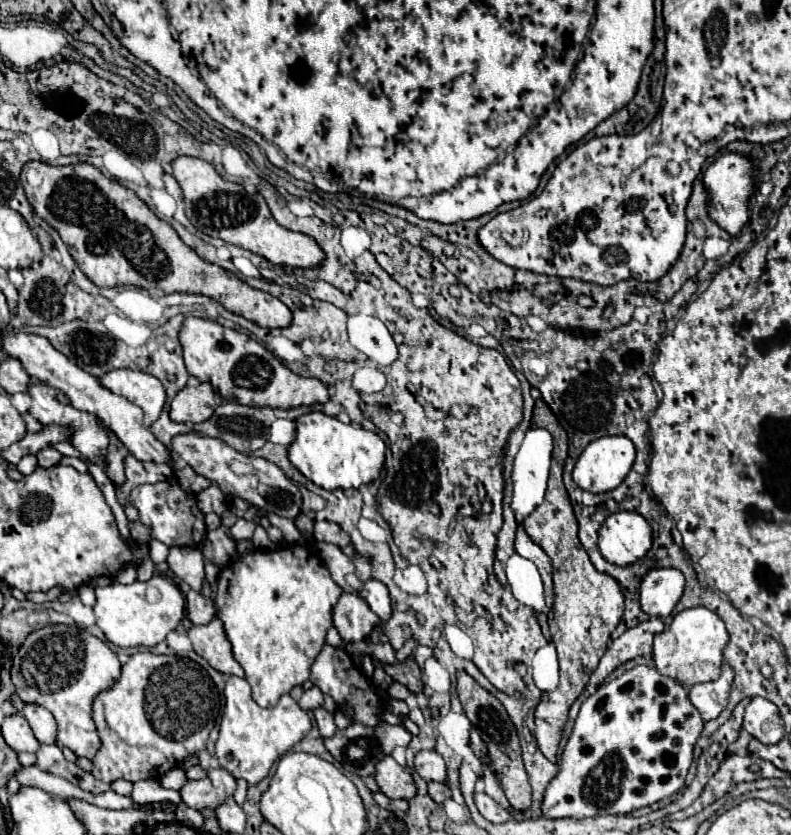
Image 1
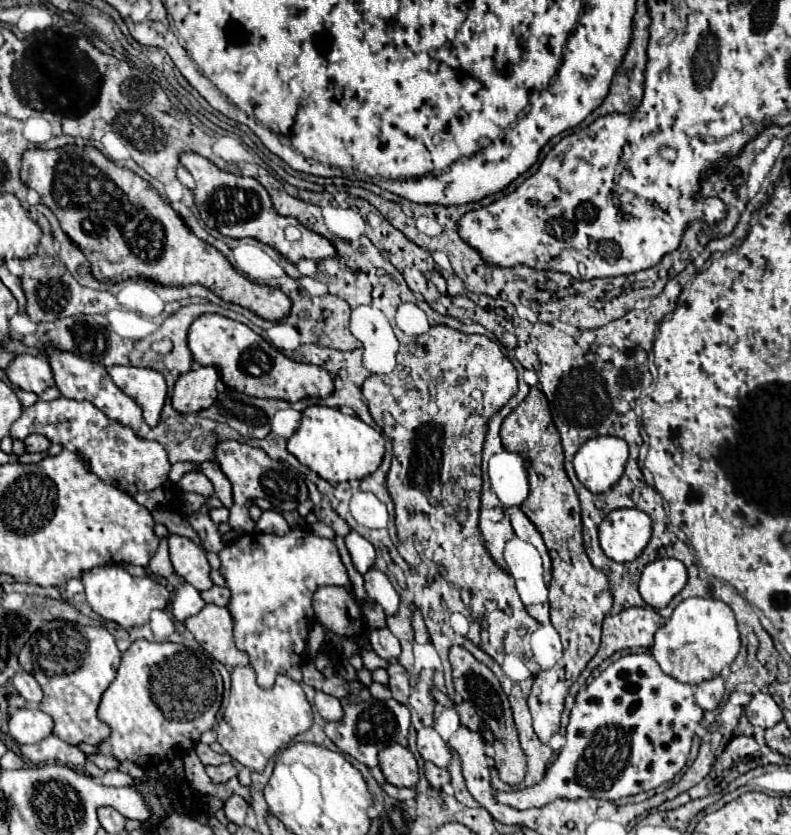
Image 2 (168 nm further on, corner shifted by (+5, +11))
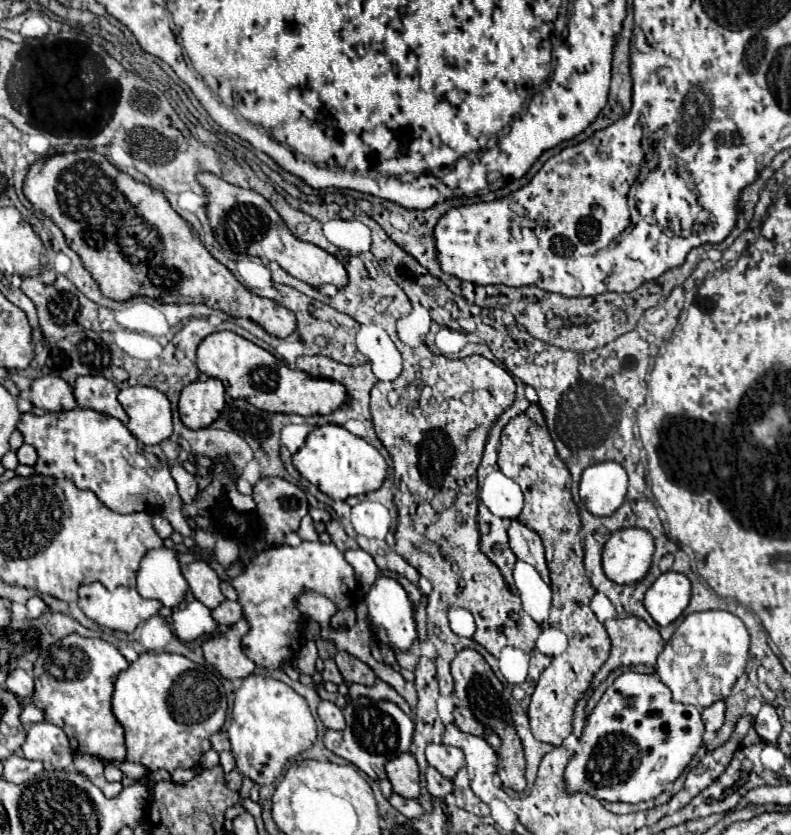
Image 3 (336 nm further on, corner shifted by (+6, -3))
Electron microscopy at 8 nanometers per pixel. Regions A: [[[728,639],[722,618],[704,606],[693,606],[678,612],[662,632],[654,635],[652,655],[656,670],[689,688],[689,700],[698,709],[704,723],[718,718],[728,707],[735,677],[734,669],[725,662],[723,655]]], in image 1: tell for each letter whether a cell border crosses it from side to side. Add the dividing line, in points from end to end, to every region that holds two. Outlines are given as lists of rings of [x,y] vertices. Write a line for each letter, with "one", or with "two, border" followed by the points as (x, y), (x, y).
A: two, border (724, 660), (715, 679), (696, 683), (689, 689)

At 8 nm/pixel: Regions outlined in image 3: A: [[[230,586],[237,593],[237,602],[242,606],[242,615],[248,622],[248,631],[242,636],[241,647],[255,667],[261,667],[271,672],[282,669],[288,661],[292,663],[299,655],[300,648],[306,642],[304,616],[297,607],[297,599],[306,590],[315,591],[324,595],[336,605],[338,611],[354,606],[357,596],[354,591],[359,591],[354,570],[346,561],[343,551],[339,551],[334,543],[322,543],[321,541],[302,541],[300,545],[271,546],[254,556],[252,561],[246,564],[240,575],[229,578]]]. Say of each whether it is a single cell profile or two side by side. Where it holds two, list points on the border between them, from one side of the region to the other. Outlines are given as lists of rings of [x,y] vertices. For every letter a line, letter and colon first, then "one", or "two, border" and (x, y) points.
A: one

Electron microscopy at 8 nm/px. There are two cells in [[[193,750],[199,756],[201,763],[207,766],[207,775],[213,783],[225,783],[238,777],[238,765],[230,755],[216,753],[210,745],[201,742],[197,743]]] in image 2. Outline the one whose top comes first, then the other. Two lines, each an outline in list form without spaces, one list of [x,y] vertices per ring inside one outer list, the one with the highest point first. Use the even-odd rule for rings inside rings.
[[[197,743],[193,750],[195,750],[201,763],[205,766],[218,766],[226,763],[236,764],[230,755],[216,753],[211,749],[210,745],[205,743]]]
[[[226,763],[218,766],[207,766],[207,775],[213,783],[229,782],[232,778],[238,777],[238,765]]]

